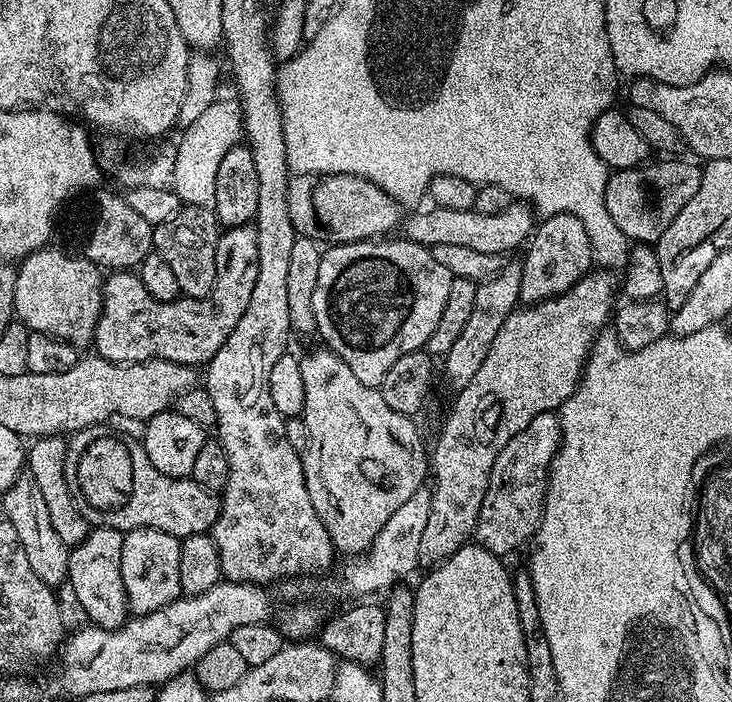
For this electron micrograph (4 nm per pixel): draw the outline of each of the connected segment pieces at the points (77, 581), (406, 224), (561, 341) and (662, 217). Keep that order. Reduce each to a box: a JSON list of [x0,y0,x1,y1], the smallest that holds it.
[[67,527,129,628],[402,202,537,257],[418,270,618,565],[604,158,701,245]]

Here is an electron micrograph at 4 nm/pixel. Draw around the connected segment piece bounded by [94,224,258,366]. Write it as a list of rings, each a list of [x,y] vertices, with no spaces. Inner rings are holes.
[[[252,224],[221,231],[216,251],[216,285],[202,300],[181,298],[158,302],[142,286],[135,271],[113,271],[104,281],[104,305],[96,327],[95,355],[115,364],[165,360],[189,366],[207,365],[218,354],[222,342],[230,338],[230,330],[238,326],[238,318],[246,314],[256,279],[258,238]]]

